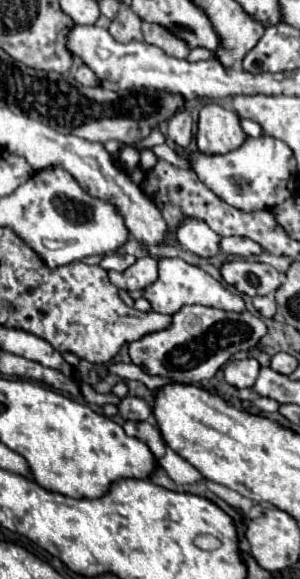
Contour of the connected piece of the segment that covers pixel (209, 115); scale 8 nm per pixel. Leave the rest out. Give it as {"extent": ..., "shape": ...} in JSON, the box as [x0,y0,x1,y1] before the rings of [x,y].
{"extent":[197,104,245,154],"shape":[[[205,104],[199,112],[197,146],[203,154],[227,154],[245,142],[239,116],[219,104]]]}

